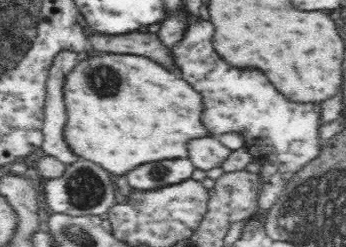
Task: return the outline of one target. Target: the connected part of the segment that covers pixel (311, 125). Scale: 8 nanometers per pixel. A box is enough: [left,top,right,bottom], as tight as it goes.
[172,21,320,208]

